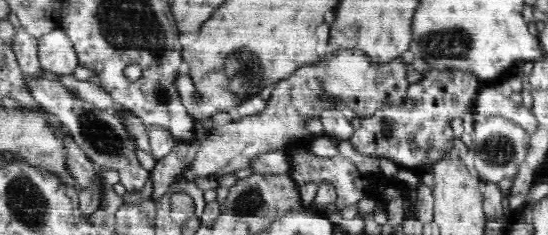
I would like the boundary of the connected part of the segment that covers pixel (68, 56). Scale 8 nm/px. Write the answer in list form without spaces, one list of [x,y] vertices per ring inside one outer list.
[[[55,29],[38,40],[40,65],[57,76],[69,76],[77,68],[75,50],[61,29]]]

